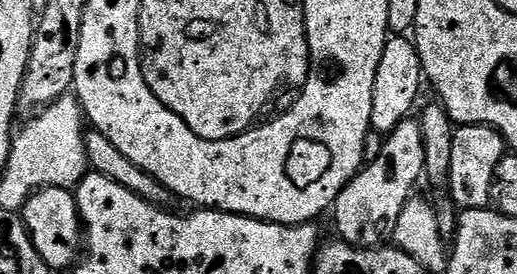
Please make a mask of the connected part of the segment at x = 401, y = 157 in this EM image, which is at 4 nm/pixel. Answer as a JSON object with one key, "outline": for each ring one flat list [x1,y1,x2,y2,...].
{"outline":[[410,116,398,128,385,137,382,153,378,160,367,163,360,173,355,174,342,188,336,198,336,230,341,239,352,246,381,245,382,240,391,239,400,215,402,200,413,197,416,181,425,177,426,148,419,121]]}

